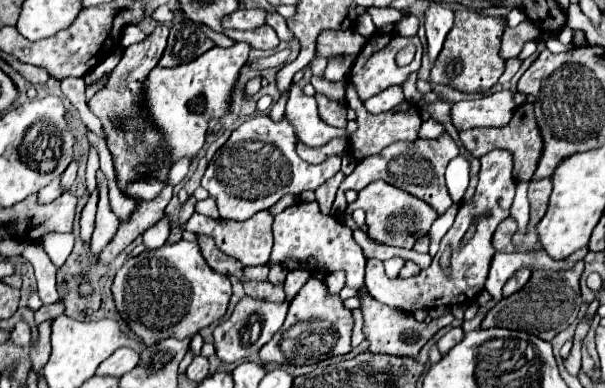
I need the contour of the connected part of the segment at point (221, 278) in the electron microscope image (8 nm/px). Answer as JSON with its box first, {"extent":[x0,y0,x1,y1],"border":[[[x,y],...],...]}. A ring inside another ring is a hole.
{"extent":[112,240,232,346],"border":[[[182,240],[174,246],[162,246],[128,258],[114,278],[112,296],[128,328],[150,346],[166,338],[190,338],[220,320],[226,314],[232,284],[228,276],[206,264],[198,242]]]}

